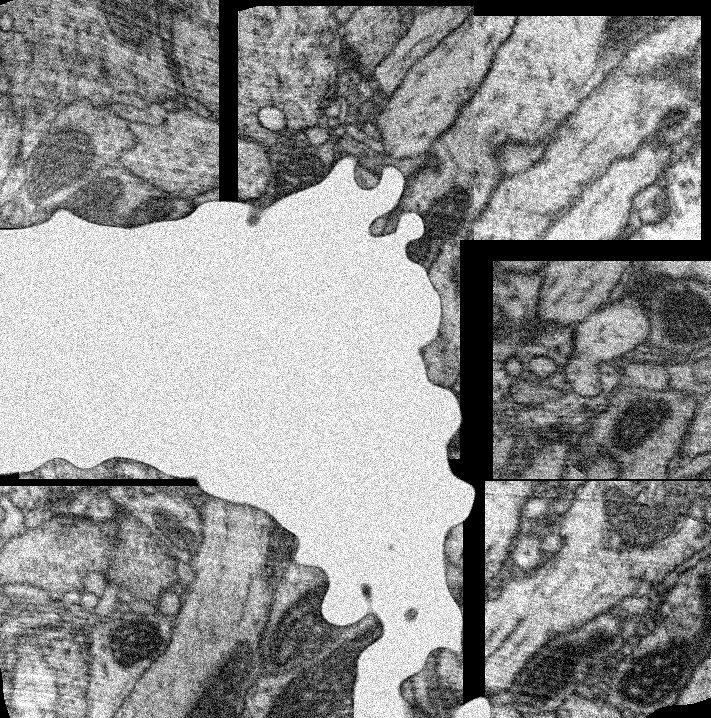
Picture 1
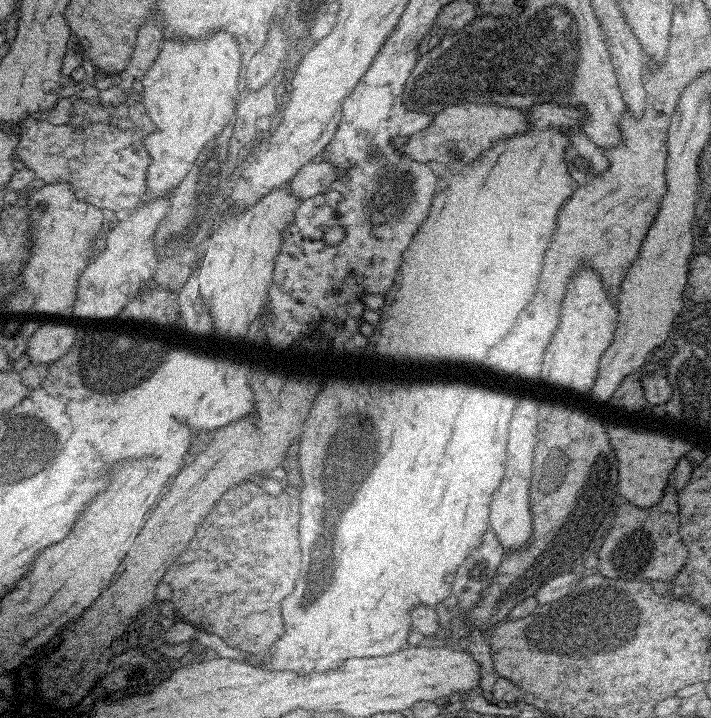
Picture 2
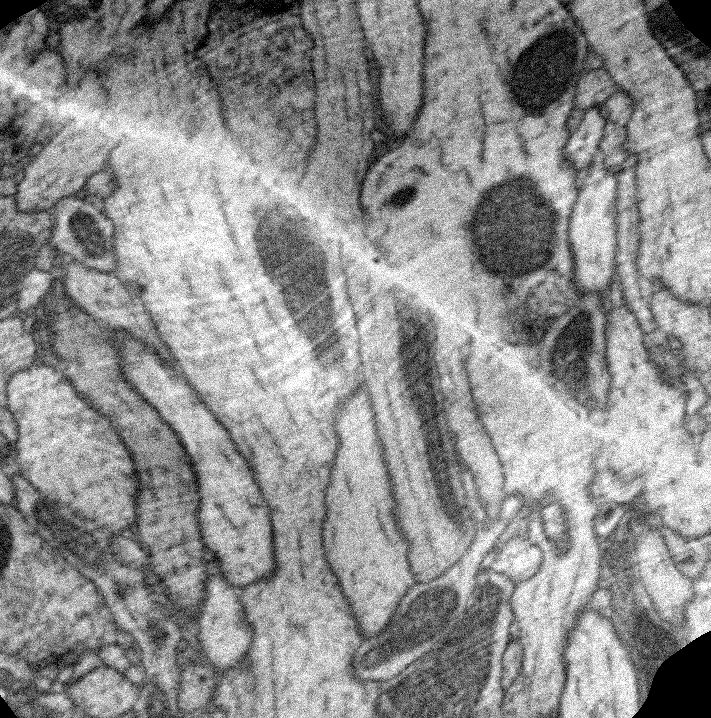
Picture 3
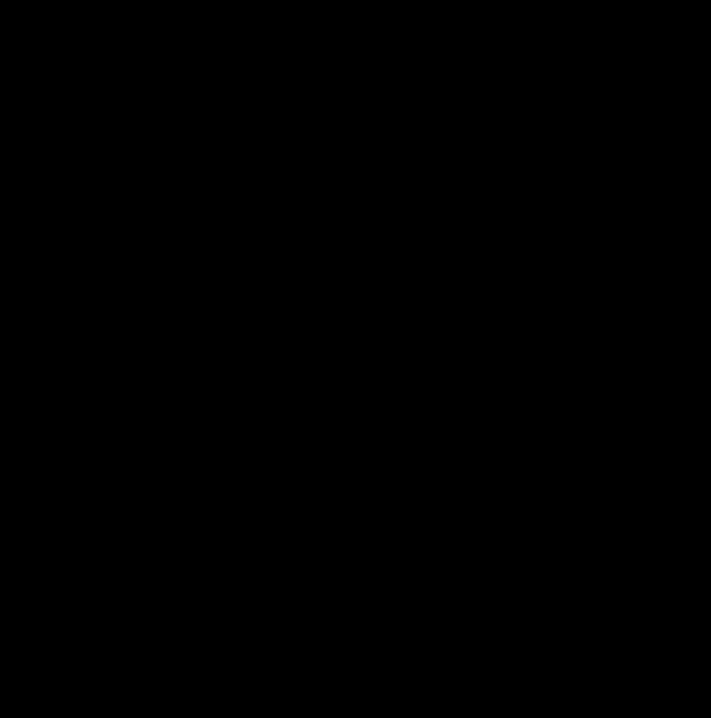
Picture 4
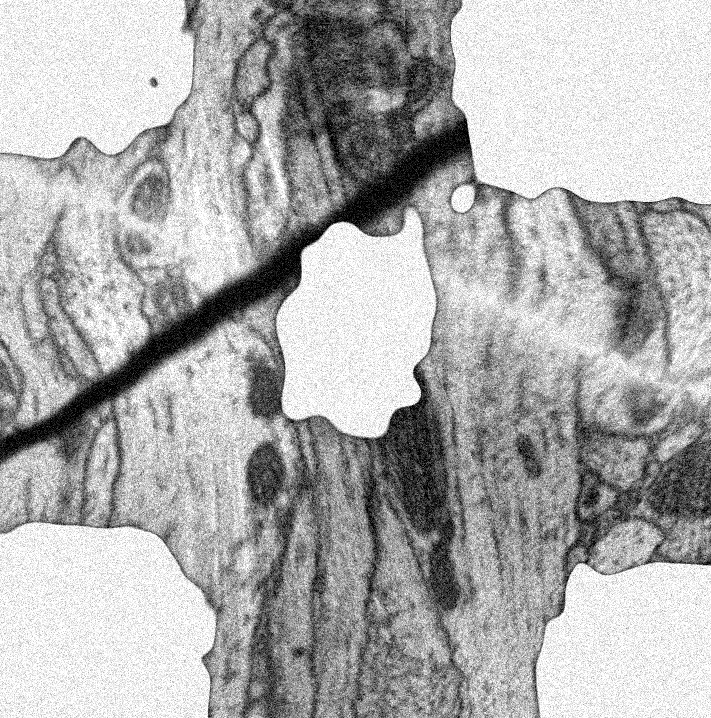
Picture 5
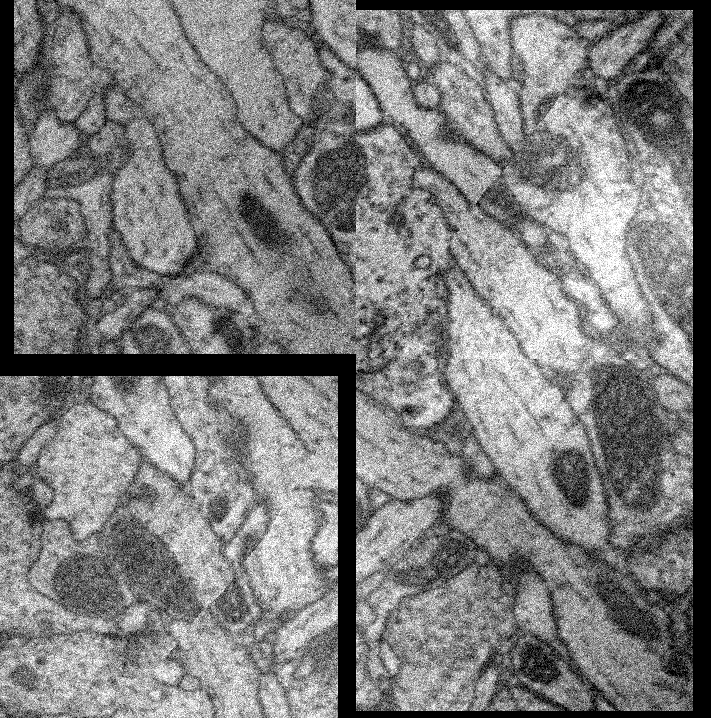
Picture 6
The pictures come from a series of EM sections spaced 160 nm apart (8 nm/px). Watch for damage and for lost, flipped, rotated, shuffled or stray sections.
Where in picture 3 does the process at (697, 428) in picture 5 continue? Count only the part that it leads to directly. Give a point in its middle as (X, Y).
(35, 284)

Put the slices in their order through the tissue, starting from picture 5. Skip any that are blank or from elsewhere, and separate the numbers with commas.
5, 3, 2, 6, 1

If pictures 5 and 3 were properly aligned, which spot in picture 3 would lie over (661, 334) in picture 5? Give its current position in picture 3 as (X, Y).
(79, 389)

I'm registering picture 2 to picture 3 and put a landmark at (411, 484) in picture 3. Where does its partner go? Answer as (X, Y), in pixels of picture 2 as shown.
(395, 270)

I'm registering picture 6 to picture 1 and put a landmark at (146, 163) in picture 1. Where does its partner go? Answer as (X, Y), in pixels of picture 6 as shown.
(104, 504)

